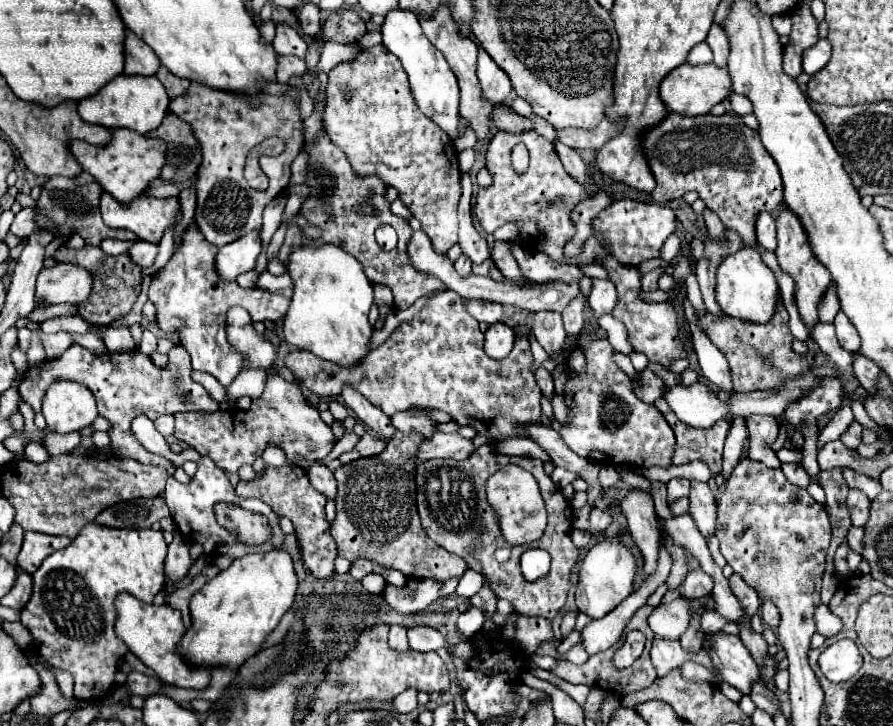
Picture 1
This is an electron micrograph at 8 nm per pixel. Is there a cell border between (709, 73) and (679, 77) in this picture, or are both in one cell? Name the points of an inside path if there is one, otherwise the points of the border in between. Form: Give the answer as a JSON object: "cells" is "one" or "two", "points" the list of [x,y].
{"cells":"one","points":[[681,84]]}

